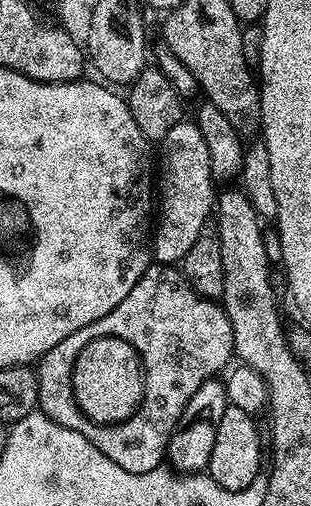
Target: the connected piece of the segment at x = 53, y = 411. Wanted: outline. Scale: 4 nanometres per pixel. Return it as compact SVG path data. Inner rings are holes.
M154 262L143 277L139 277L135 289L131 289L107 317L99 317L99 321L71 333L71 337L59 341L59 345L40 360L36 368L39 407L59 425L83 433L95 449L107 453L107 457L111 457L115 465L127 469L127 473L147 473L166 462L169 438L195 389L208 379L218 378L233 358L231 321L227 321L227 313L220 302L202 298L176 266ZM105 333L119 333L137 345L135 361L139 383L149 383L151 391L147 391L143 411L131 419L131 423L121 429L101 431L77 413L81 409L77 389L81 391L83 385L83 345L91 337Z

